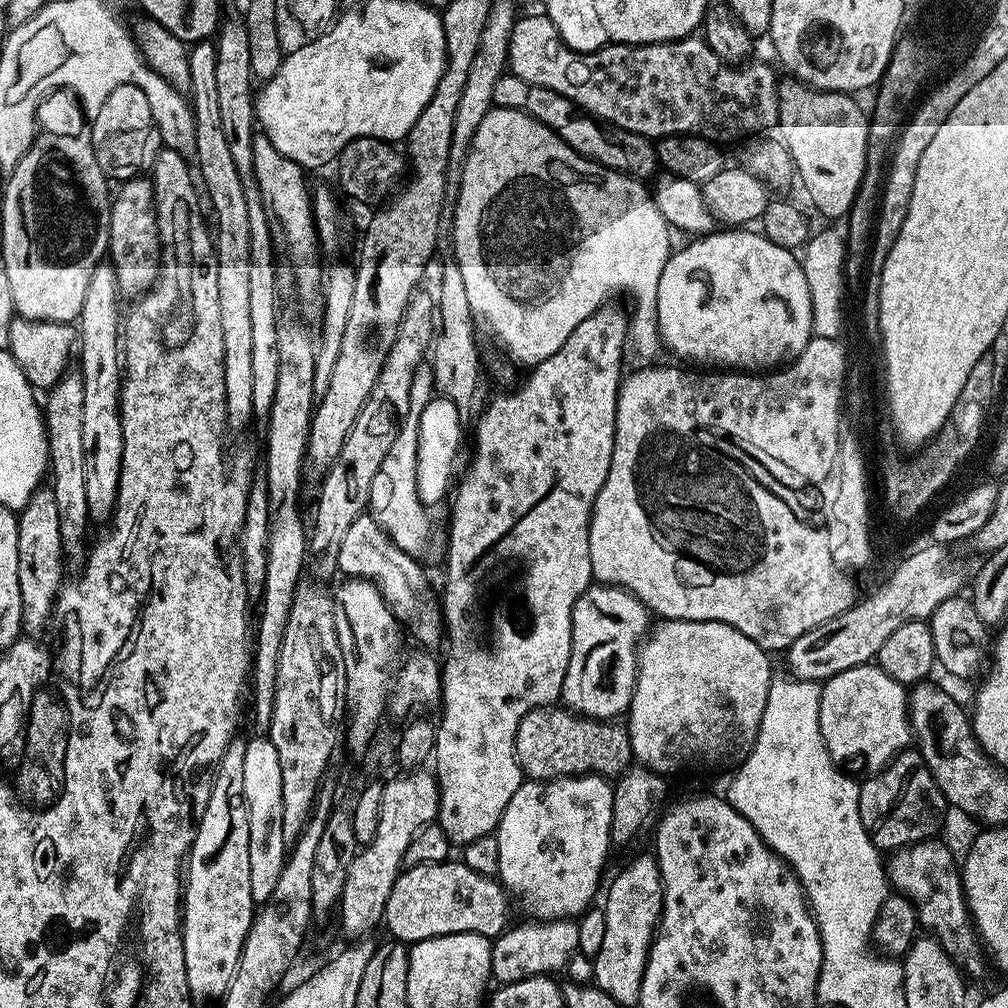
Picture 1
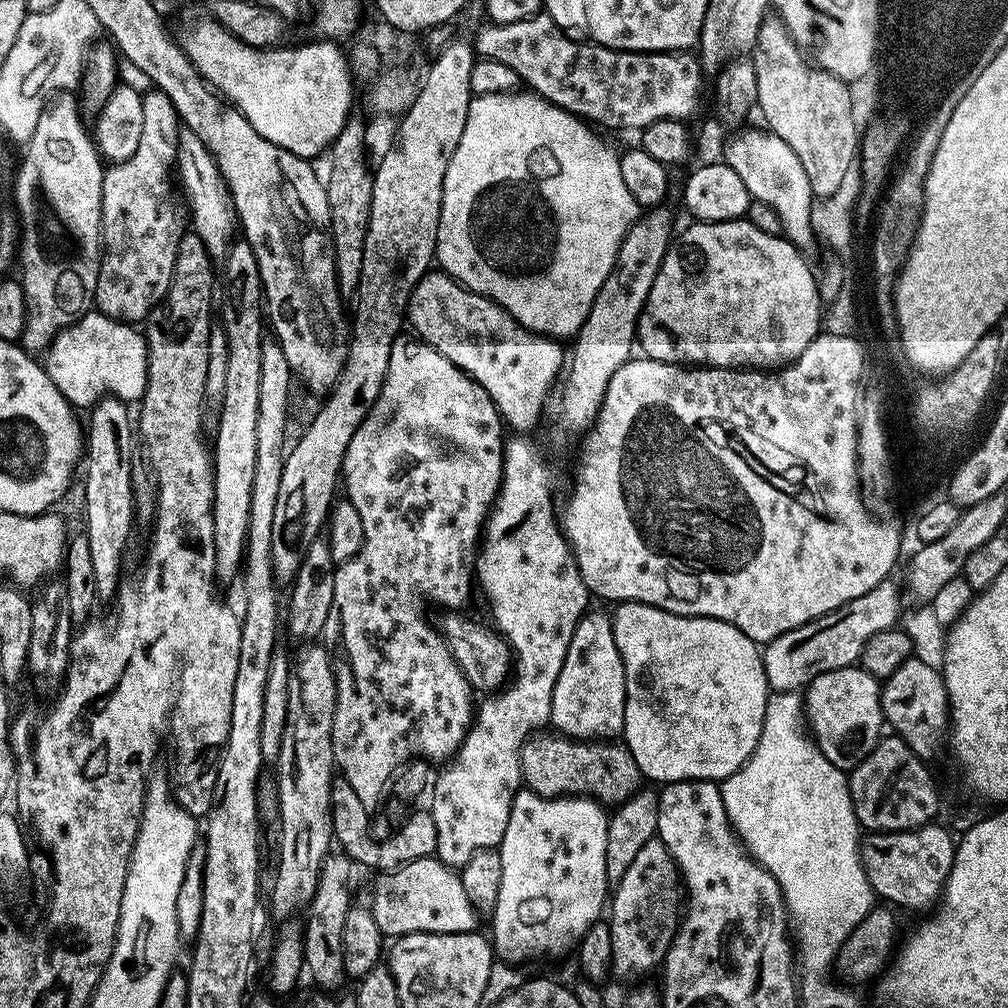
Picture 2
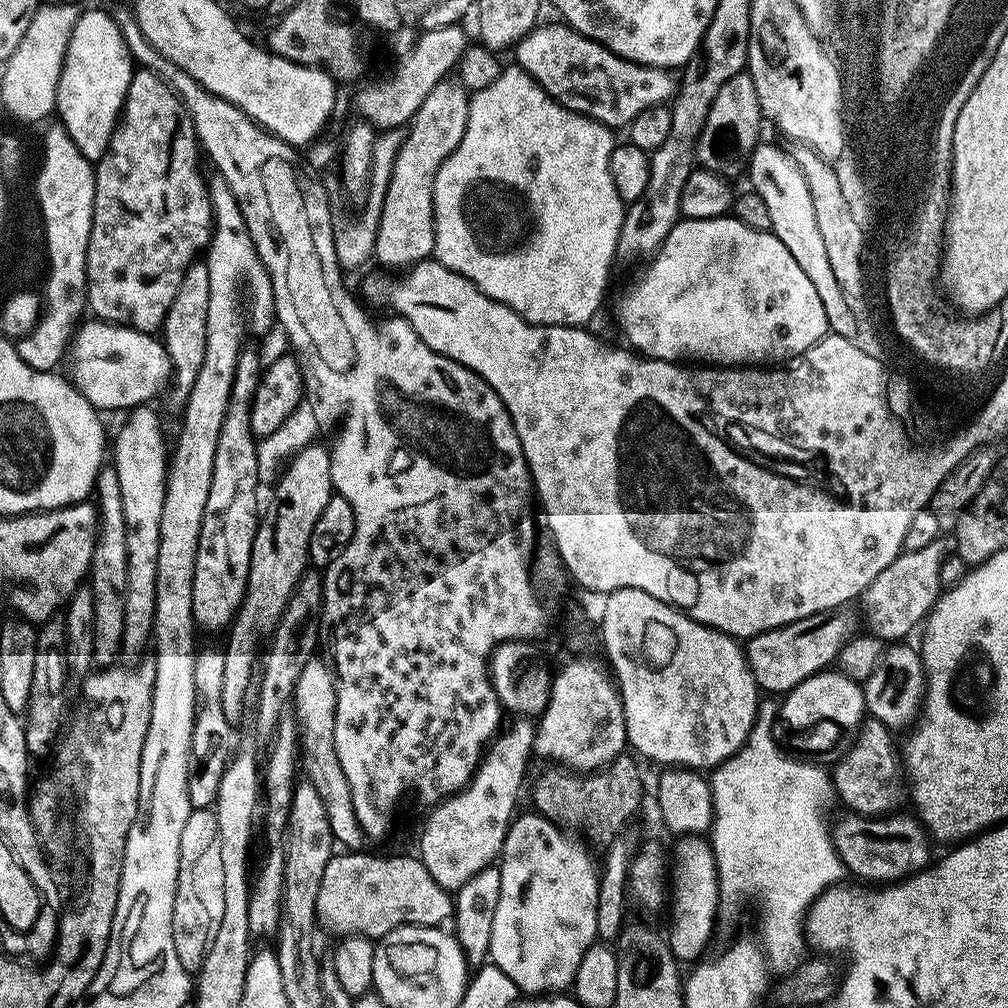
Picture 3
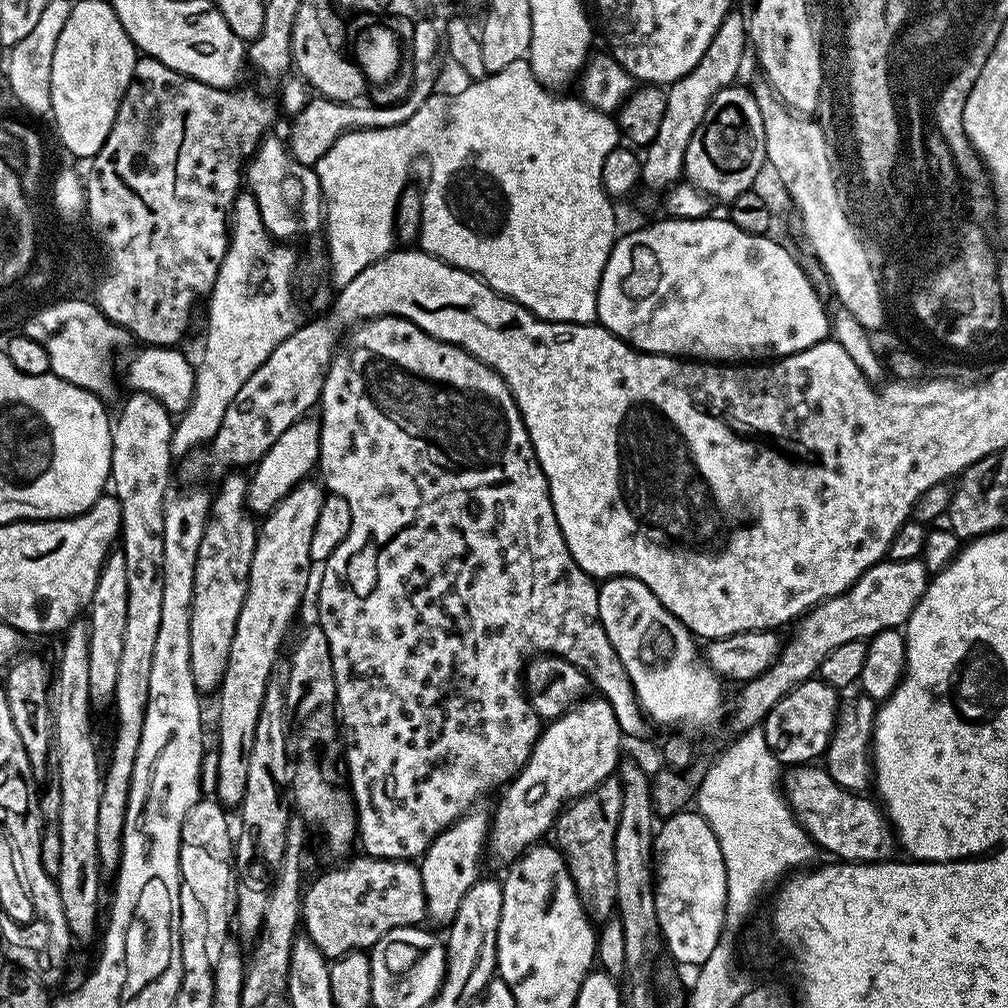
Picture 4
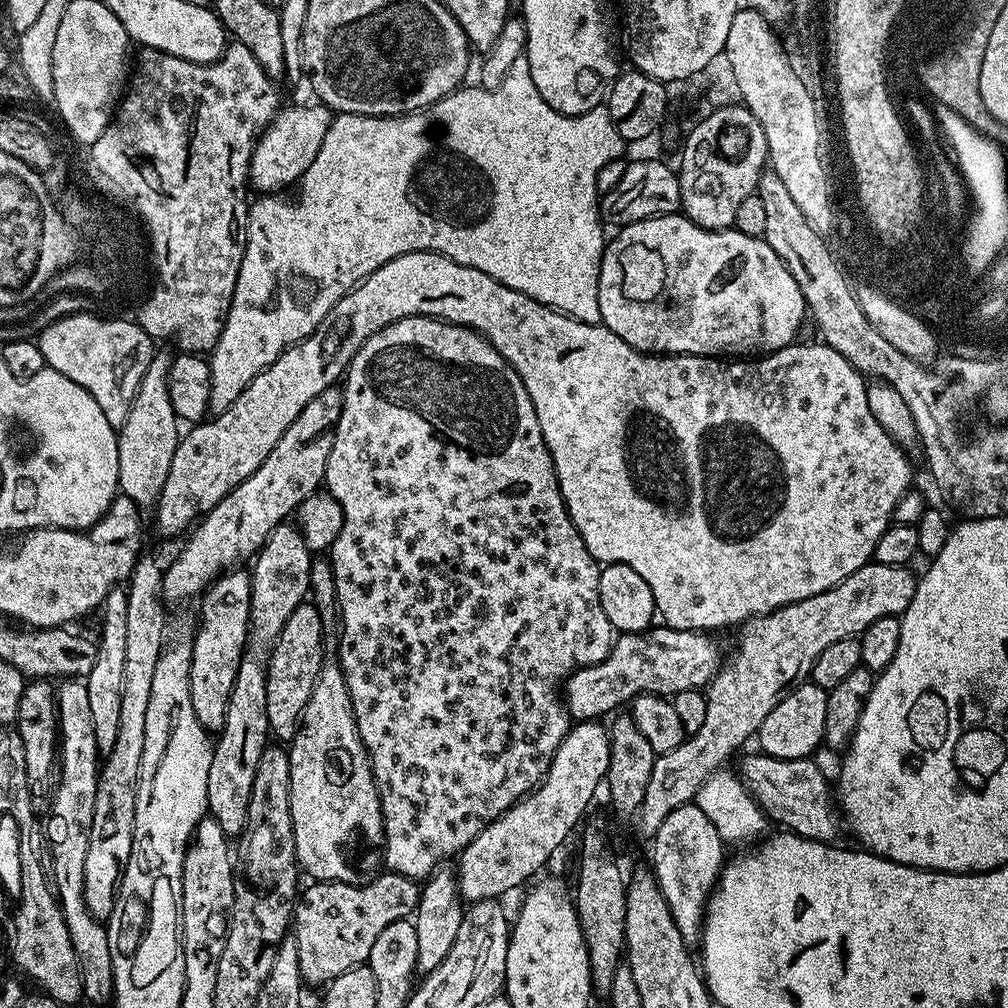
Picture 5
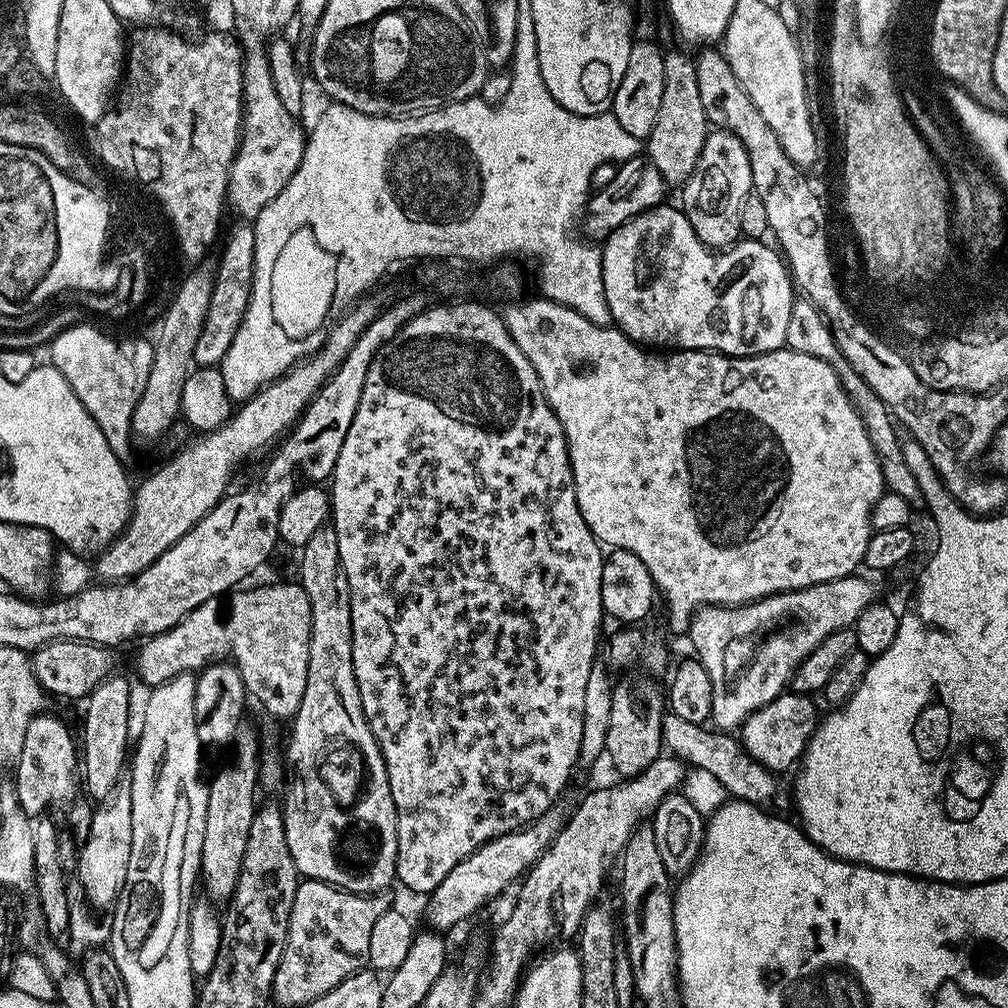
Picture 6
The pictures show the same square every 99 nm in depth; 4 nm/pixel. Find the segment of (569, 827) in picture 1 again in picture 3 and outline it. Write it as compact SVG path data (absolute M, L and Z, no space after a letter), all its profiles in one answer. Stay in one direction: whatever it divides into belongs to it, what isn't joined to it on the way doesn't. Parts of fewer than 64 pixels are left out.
M532 810L525 816L517 815L508 826L498 857L502 888L498 890L498 906L494 910L488 955L491 963L502 970L521 993L529 997L560 994L571 989L572 979L578 974L578 962L582 962L582 954L586 954L586 950L597 939L600 877L597 865L592 865L592 856L587 850L575 835Z

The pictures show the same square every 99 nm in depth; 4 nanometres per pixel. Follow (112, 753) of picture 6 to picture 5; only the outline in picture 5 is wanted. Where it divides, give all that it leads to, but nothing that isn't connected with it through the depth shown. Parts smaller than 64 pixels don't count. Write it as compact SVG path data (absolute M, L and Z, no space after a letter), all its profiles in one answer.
M123 587L112 588L98 609L100 636L96 646L94 670L86 678L86 691L90 701L90 719L94 725L97 750L107 754L118 738L119 707L122 706L122 669L126 663L126 602L127 591Z

